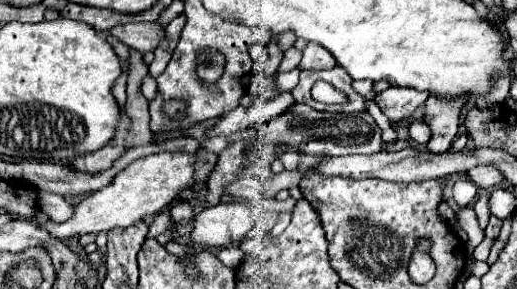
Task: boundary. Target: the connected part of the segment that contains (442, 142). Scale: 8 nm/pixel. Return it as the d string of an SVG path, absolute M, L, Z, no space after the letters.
M431 95L423 107L423 121L431 127L433 137L427 143L431 153L445 153L451 147L451 141L457 133L457 123L461 109L465 107L469 97L457 97L457 99L439 99L437 95Z

